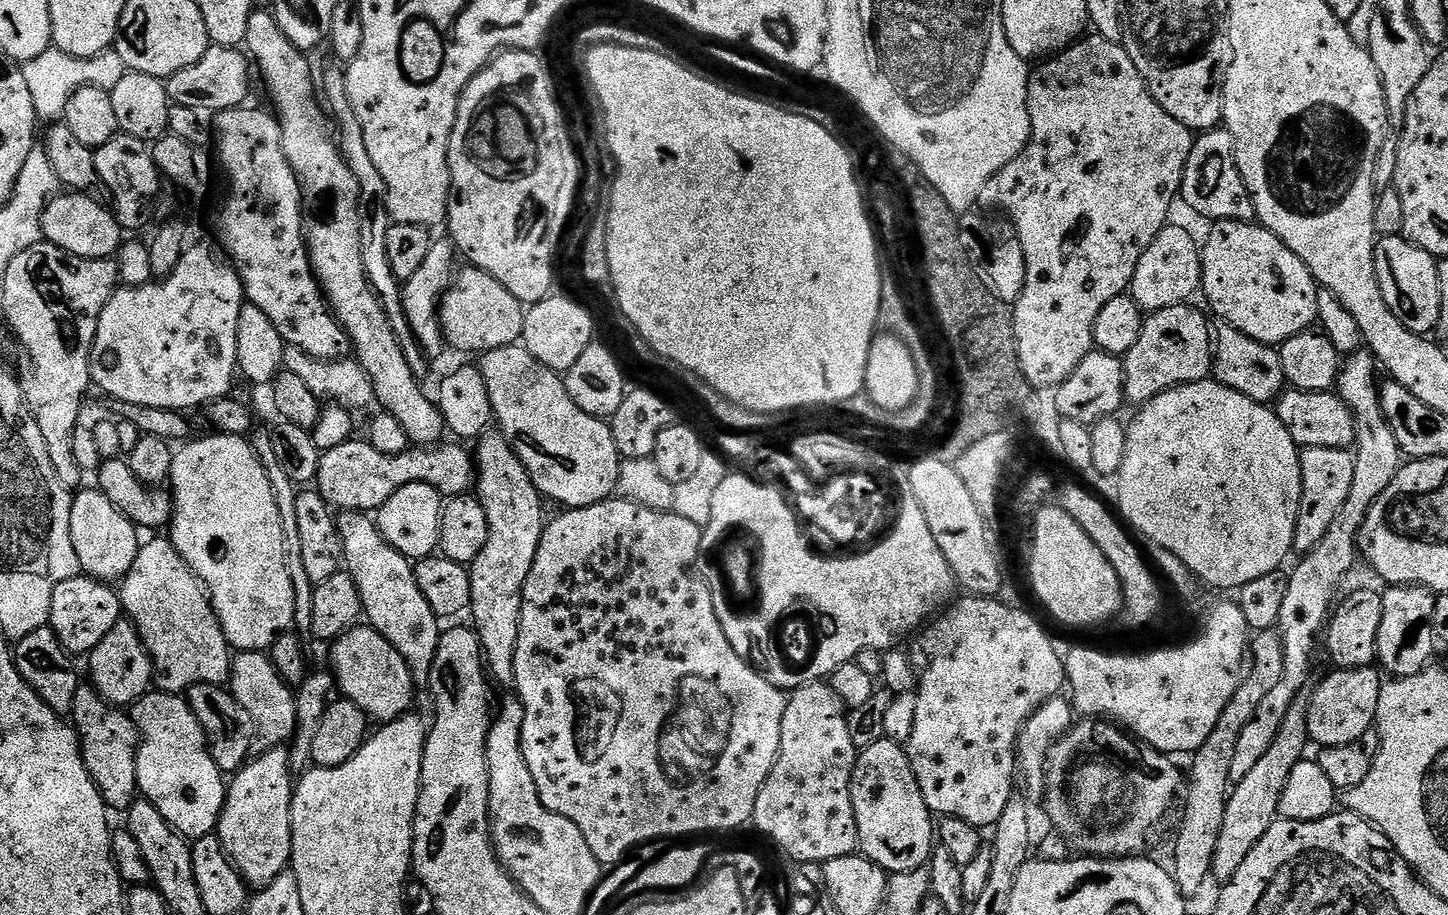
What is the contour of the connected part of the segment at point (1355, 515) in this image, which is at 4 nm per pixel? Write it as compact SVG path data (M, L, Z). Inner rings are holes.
M1361 350L1351 353L1343 361L1338 381L1338 395L1352 412L1356 422L1356 438L1354 441L1354 482L1350 486L1350 494L1346 502L1342 502L1342 510L1334 522L1330 522L1330 530L1326 530L1326 538L1314 546L1314 550L1303 557L1304 560L1296 569L1291 569L1286 598L1282 602L1282 614L1278 631L1282 642L1282 676L1278 686L1258 702L1258 710L1254 710L1254 718L1246 722L1246 730L1238 734L1238 746L1234 749L1234 759L1230 765L1230 778L1233 782L1246 778L1250 770L1270 750L1270 742L1278 734L1278 730L1290 706L1297 701L1296 691L1303 686L1312 668L1312 655L1316 652L1316 639L1321 639L1326 623L1337 599L1336 591L1344 580L1344 575L1358 561L1358 537L1364 524L1364 516L1370 506L1394 482L1397 472L1402 467L1402 453L1384 413L1380 411L1378 388L1372 379L1378 373L1376 359L1371 352ZM1336 596L1336 597L1335 597ZM1333 599L1333 600L1332 600Z

